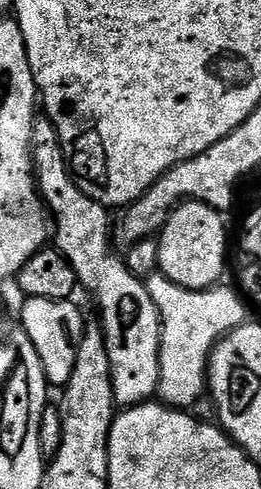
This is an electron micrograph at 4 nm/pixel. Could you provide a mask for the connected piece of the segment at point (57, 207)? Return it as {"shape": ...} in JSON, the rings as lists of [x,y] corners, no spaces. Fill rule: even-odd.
{"shape":[[[45,117],[35,118],[32,154],[38,194],[50,213],[57,250],[72,265],[79,284],[94,294],[98,311],[102,314],[100,326],[106,338],[114,402],[125,409],[153,400],[160,381],[162,319],[145,282],[129,271],[125,258],[119,252],[118,255],[114,252],[111,212],[103,203],[92,201],[92,197],[80,193],[66,168],[66,158],[54,124]]]}

